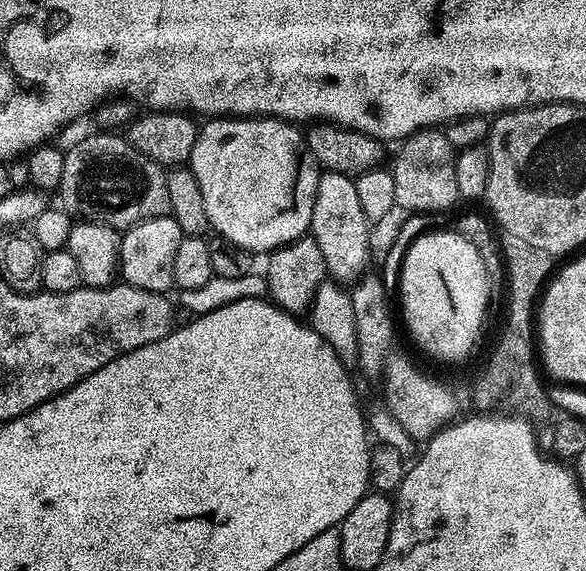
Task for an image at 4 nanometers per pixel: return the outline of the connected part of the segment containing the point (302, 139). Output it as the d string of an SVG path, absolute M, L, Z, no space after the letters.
M208 118L199 125L197 140L194 142L193 152L187 160L187 167L198 180L198 187L202 190L202 203L206 206L206 218L208 227L219 239L228 241L235 248L243 248L249 254L267 254L275 252L283 244L289 244L299 240L301 236L309 231L311 226L311 215L314 209L314 196L318 187L321 169L312 152L308 149L308 142L303 131L299 132L295 123L286 120L274 120L271 118Z

